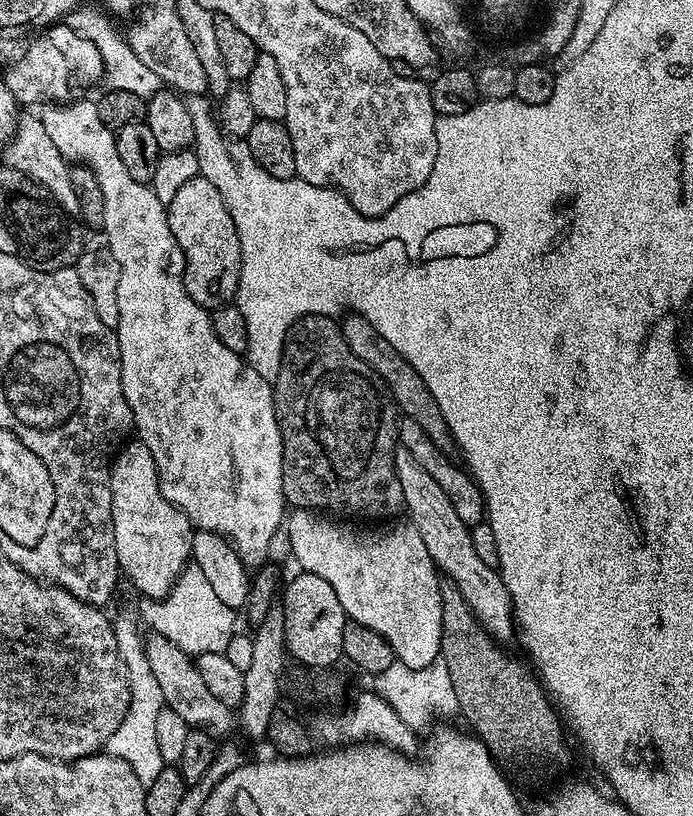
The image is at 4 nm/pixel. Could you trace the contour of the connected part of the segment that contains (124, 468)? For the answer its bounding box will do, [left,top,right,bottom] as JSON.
[112,442,194,600]

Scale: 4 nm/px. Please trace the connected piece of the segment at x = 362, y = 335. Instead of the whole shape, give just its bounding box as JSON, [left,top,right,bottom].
[342,314,454,453]

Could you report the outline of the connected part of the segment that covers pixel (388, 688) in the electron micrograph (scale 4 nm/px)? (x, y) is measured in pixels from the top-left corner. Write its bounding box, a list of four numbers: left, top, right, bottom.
[372,660,459,731]

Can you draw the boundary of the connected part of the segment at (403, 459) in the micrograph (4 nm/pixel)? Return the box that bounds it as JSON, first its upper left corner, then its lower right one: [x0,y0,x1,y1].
[396,448,514,642]

